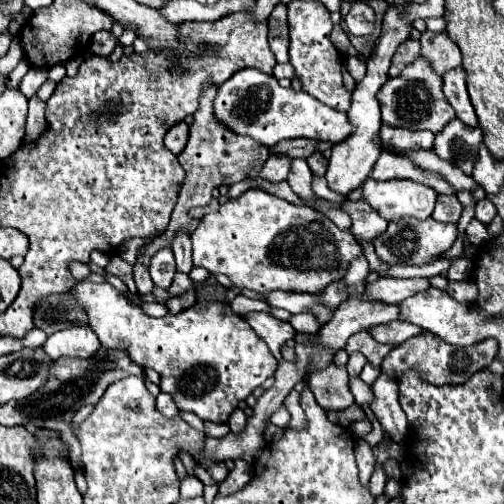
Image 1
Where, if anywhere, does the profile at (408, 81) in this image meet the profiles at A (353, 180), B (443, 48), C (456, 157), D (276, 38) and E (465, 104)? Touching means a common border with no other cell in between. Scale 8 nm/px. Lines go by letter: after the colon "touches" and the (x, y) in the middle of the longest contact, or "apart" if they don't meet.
A: touches (378, 99)
B: touches (430, 64)
C: touches (444, 126)
D: apart
E: touches (446, 97)

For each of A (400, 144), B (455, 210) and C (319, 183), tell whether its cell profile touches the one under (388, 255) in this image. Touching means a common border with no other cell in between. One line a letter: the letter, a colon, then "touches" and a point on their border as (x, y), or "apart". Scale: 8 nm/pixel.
A: apart
B: touches (443, 222)
C: apart

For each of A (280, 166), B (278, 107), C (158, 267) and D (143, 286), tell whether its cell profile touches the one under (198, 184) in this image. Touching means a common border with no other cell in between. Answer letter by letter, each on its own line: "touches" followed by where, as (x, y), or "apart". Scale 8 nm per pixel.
A: touches (263, 165)
B: touches (231, 129)
C: touches (156, 252)
D: touches (142, 265)

